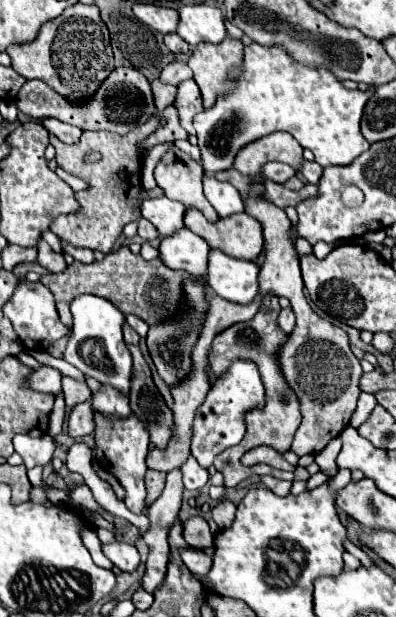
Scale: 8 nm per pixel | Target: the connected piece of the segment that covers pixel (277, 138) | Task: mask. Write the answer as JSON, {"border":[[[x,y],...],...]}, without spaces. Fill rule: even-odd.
{"border":[[[278,131],[244,147],[244,151],[240,151],[236,157],[234,169],[238,169],[242,175],[262,177],[260,167],[268,161],[288,163],[294,171],[300,171],[304,161],[302,147],[292,139],[292,135]]]}

